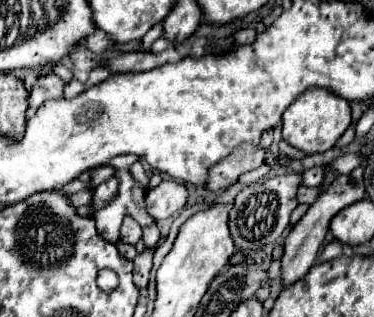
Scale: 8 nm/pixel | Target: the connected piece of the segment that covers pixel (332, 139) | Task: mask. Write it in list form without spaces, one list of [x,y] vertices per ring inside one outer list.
[[[308,88],[304,96],[298,96],[298,100],[286,108],[282,116],[282,138],[306,154],[318,154],[330,150],[350,124],[352,110],[348,100],[340,100],[340,96],[324,92],[324,88]]]

